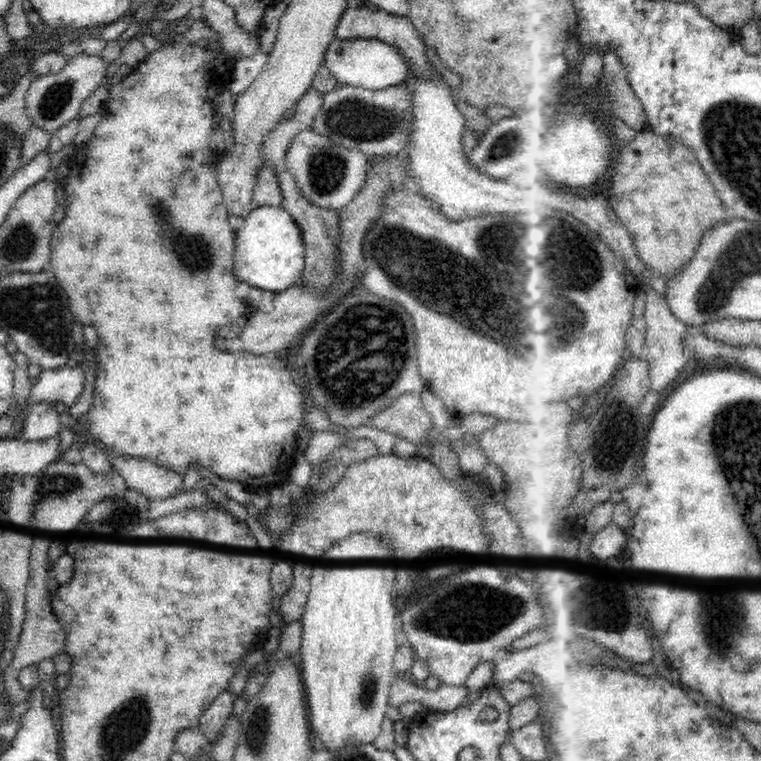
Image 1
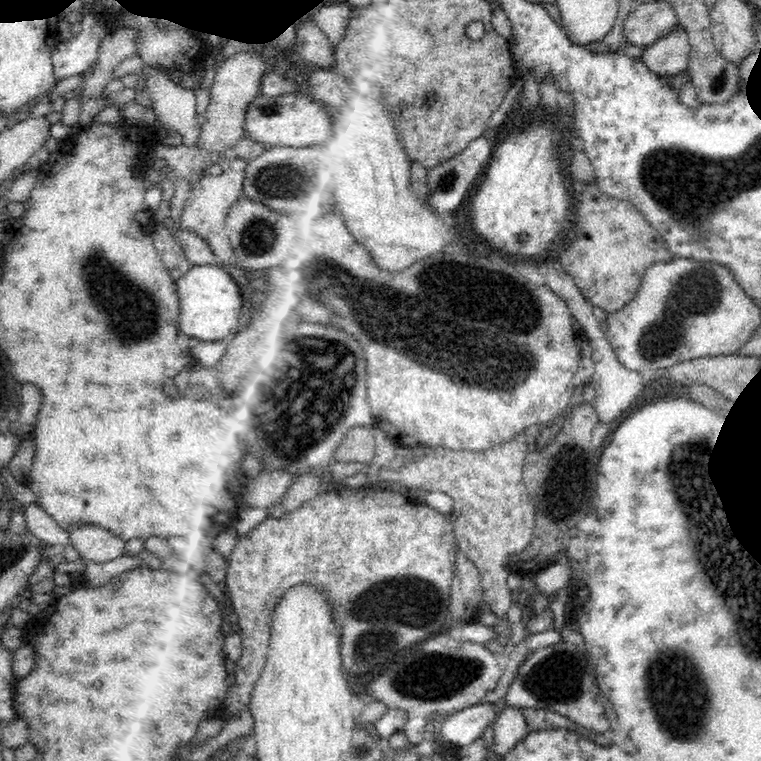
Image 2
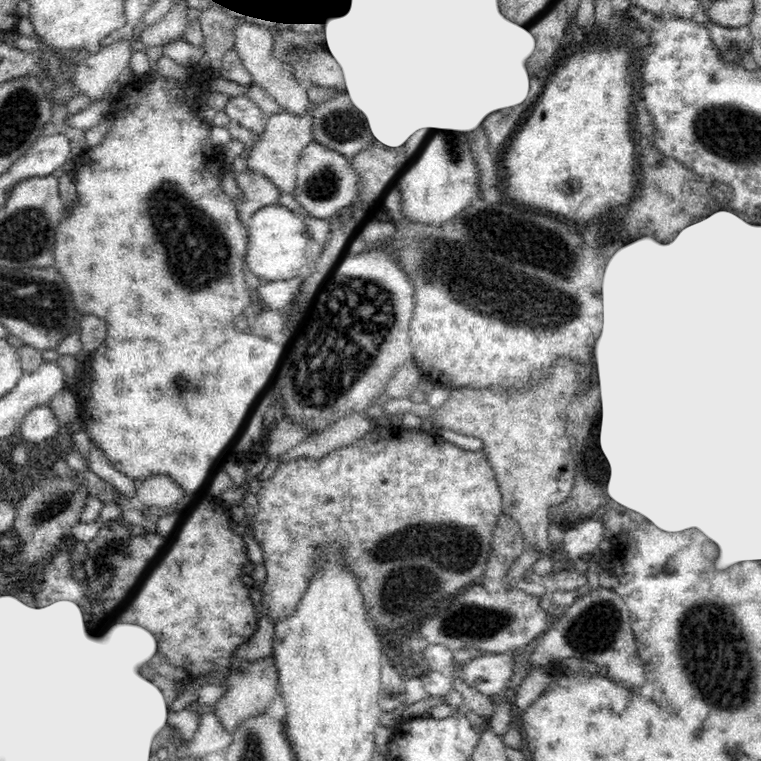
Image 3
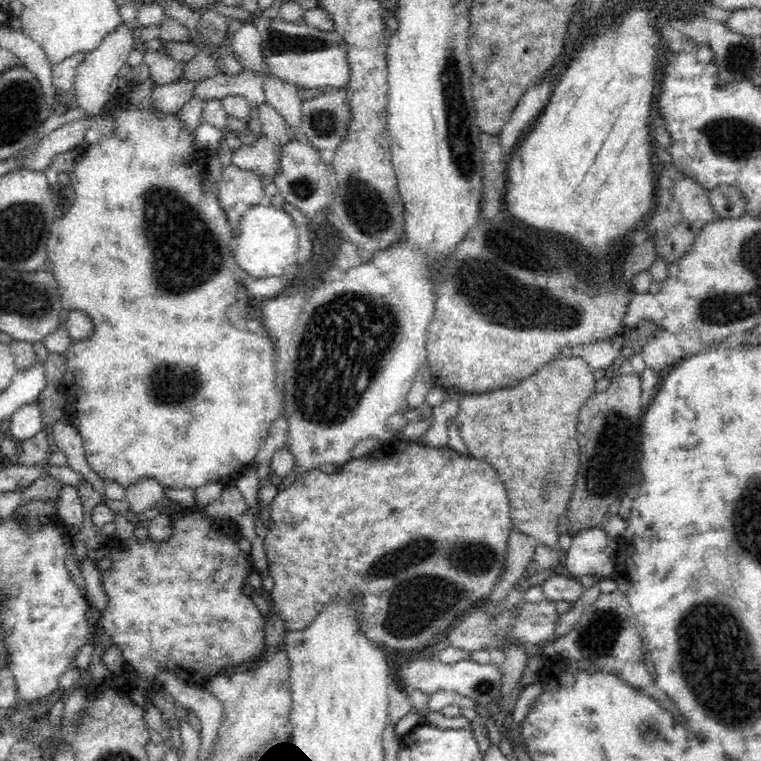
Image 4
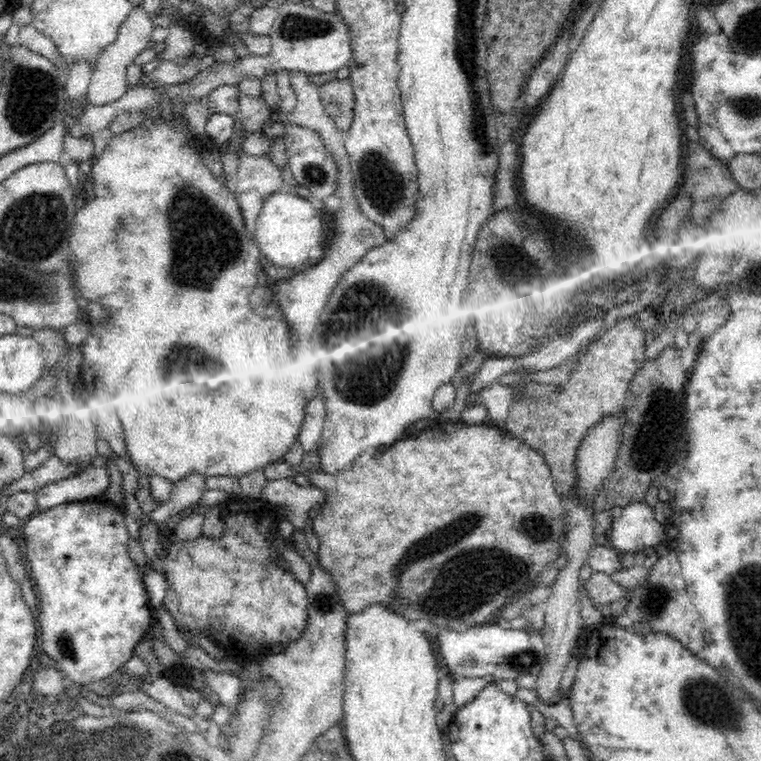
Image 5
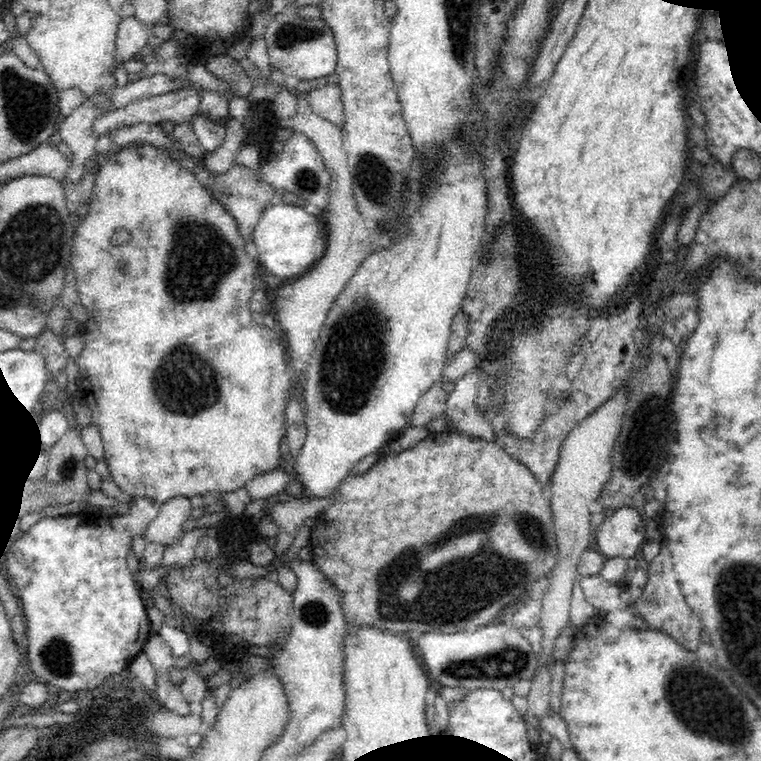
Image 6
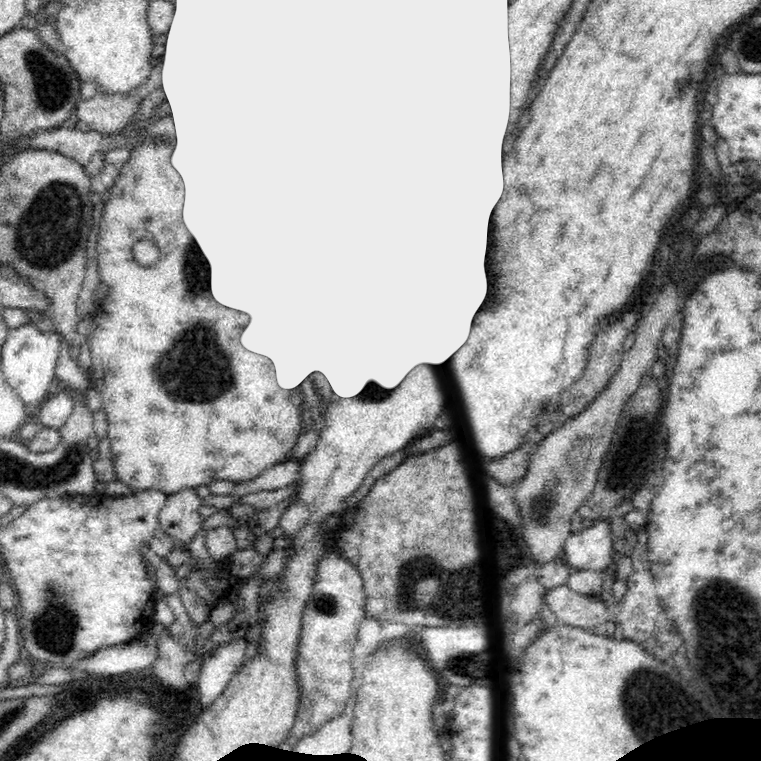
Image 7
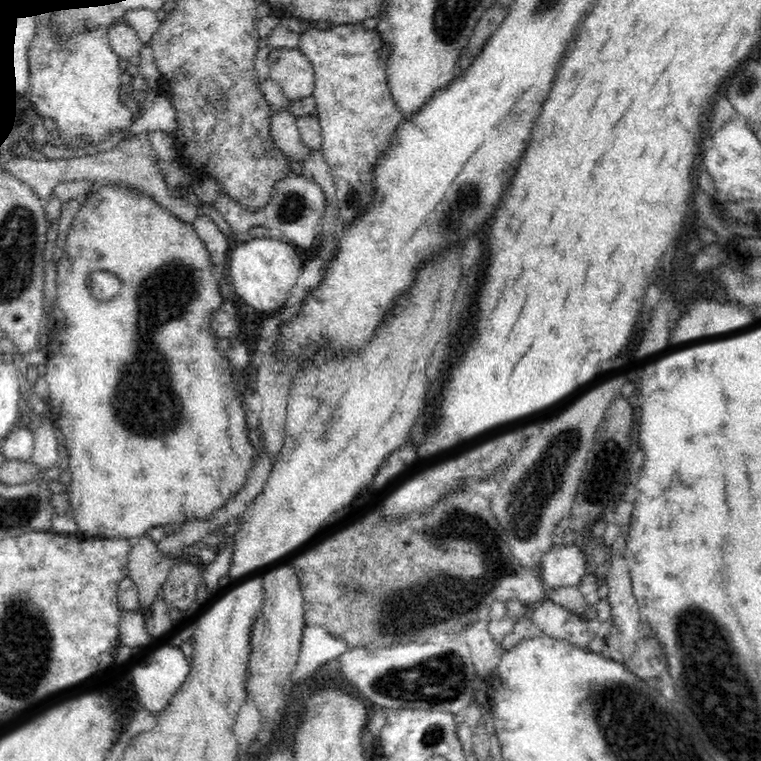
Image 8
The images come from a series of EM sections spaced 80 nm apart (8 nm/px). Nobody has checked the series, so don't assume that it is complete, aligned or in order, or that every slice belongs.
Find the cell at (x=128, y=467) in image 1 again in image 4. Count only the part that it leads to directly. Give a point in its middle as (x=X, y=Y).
(x=143, y=496)

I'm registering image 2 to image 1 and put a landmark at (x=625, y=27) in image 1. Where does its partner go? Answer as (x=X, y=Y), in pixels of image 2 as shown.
(x=561, y=76)

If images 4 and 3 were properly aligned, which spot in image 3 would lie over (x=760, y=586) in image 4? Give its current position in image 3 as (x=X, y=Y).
(x=758, y=584)

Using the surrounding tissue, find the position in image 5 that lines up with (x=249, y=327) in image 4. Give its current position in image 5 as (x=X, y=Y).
(x=273, y=309)

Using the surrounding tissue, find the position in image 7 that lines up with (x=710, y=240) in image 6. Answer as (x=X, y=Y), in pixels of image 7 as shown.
(x=708, y=251)

